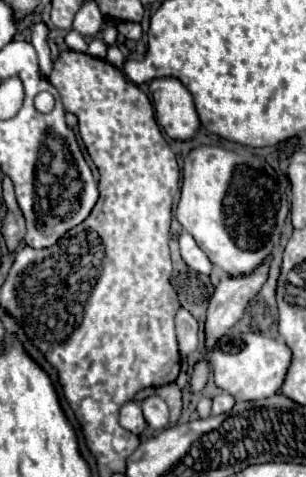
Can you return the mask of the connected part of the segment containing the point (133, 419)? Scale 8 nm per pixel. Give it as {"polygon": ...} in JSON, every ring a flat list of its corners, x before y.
{"polygon":[[129,401,129,403,125,403,121,407,121,411,119,411,119,423,121,423,121,427,125,427,127,431,131,431,135,435,141,435,143,429,147,427,145,417,141,413,141,407,135,401]]}

